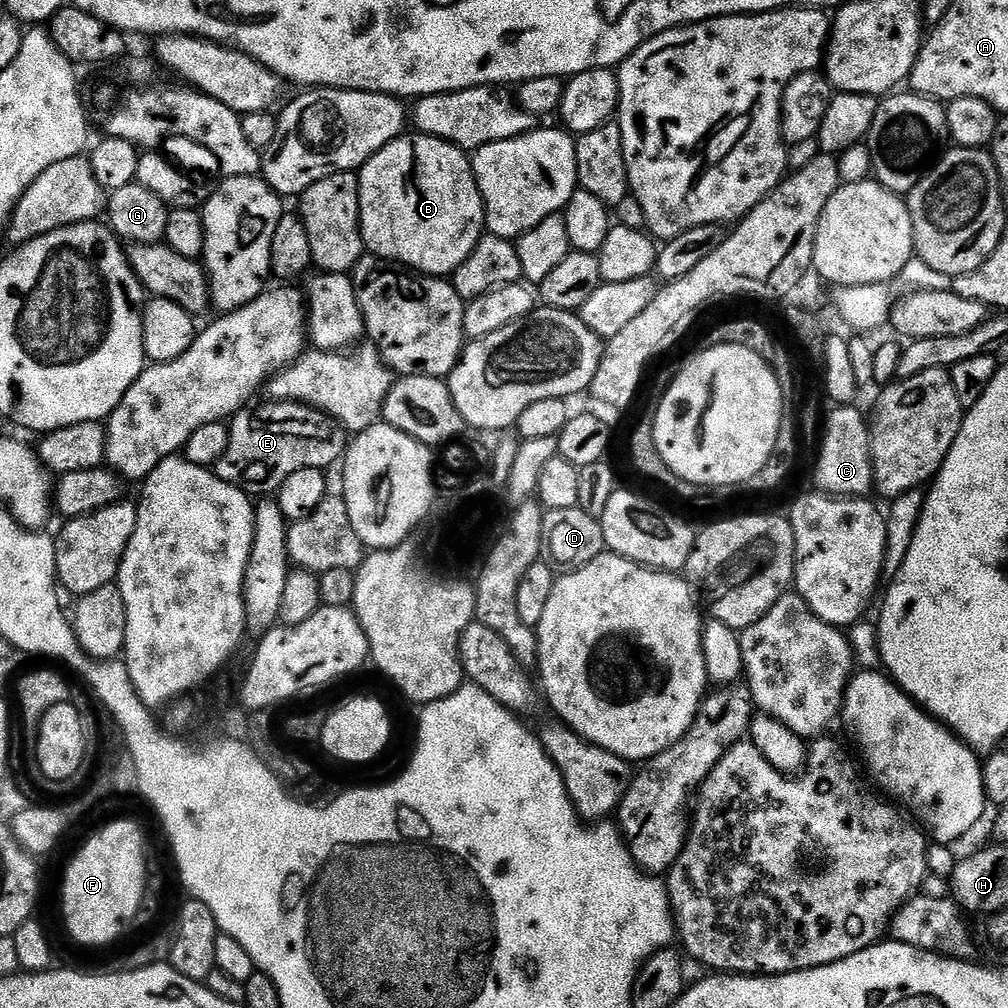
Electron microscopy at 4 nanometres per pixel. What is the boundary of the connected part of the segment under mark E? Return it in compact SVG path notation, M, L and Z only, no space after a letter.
M268 402L265 408L257 412L241 410L231 417L228 430L228 445L226 454L214 465L214 471L222 482L242 490L250 498L268 498L280 491L282 482L290 478L290 474L307 468L328 470L332 463L343 457L349 443L350 436L336 421L318 412L314 408L291 402Z

